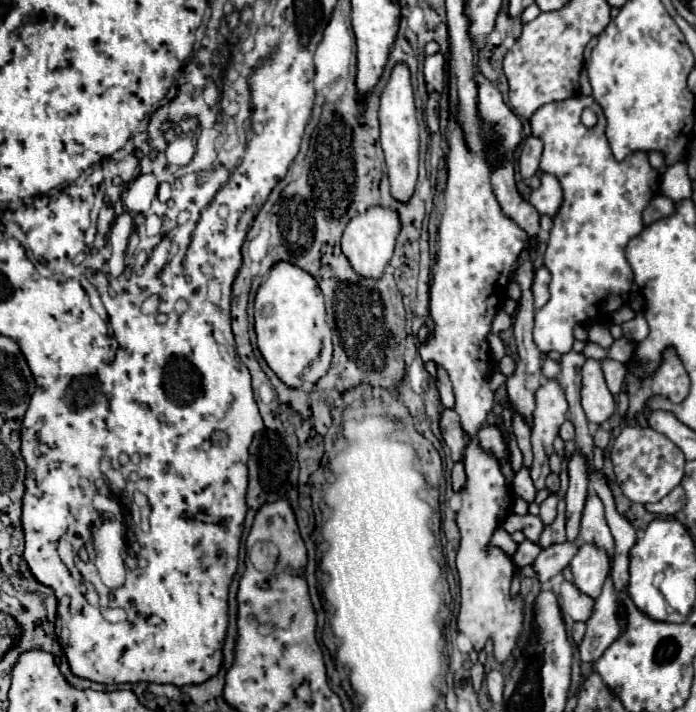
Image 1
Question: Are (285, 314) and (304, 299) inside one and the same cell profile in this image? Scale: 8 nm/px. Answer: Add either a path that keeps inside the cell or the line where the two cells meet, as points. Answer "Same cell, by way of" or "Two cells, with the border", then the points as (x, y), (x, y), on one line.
Same cell, by way of (293, 302)

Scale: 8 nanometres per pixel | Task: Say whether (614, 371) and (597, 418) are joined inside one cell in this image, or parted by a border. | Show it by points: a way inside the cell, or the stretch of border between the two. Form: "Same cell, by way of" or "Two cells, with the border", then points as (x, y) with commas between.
Two cells, with the border (601, 361), (602, 370), (604, 371), (604, 376), (606, 379), (606, 384), (608, 385), (610, 392), (614, 395)

